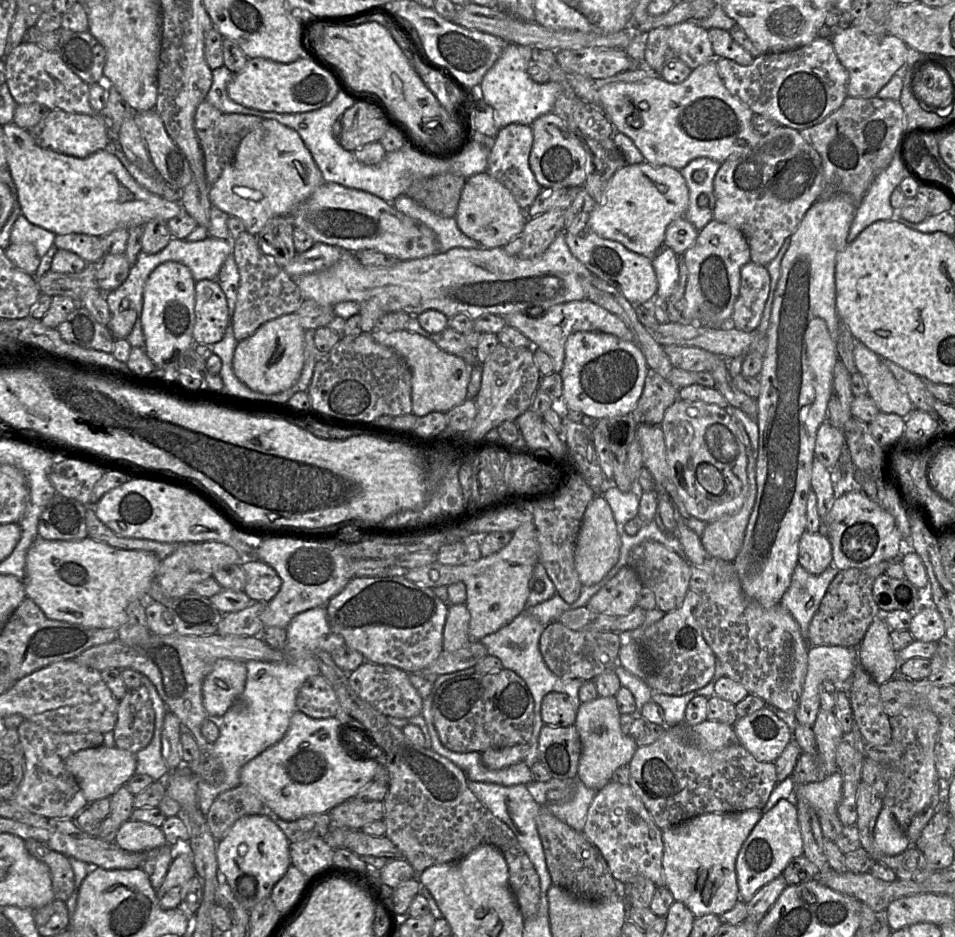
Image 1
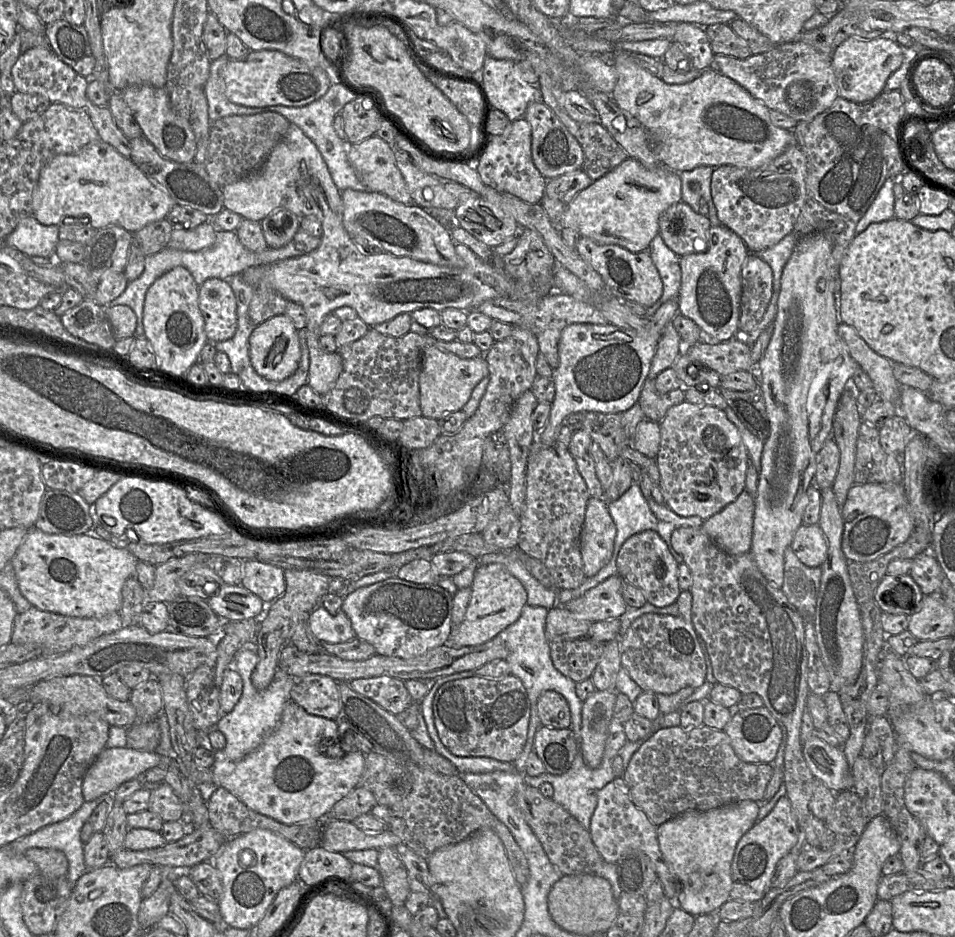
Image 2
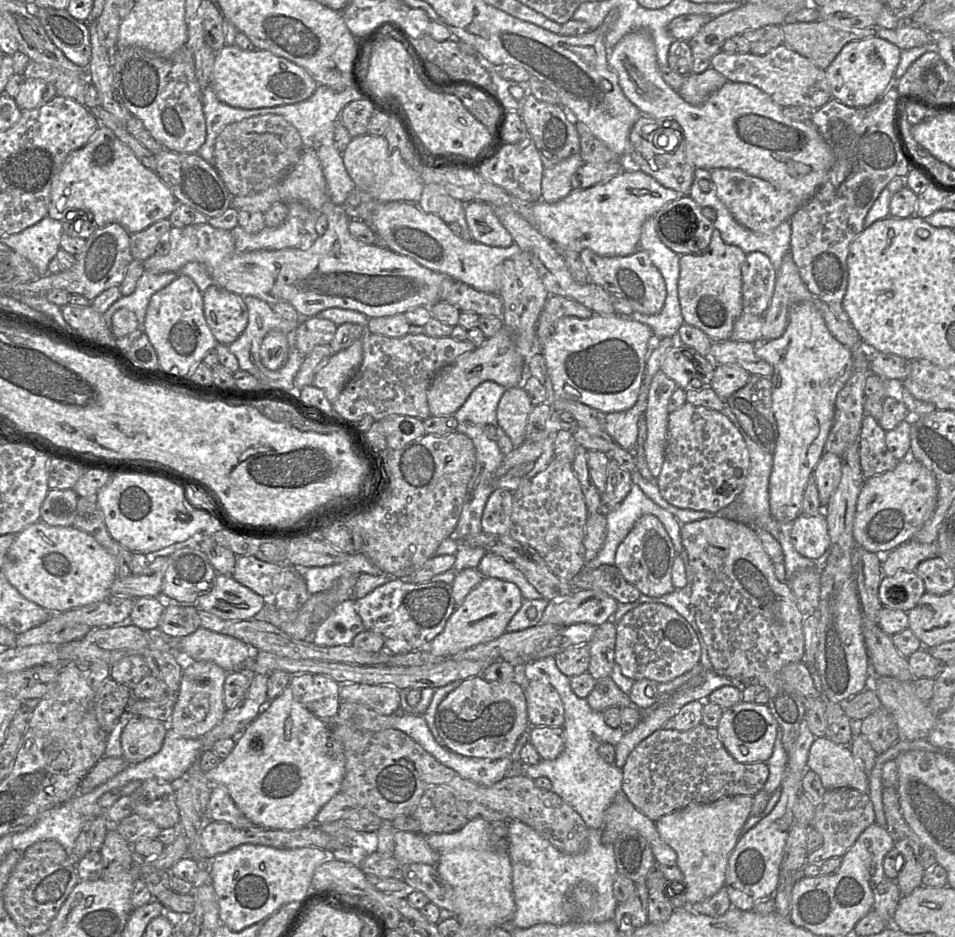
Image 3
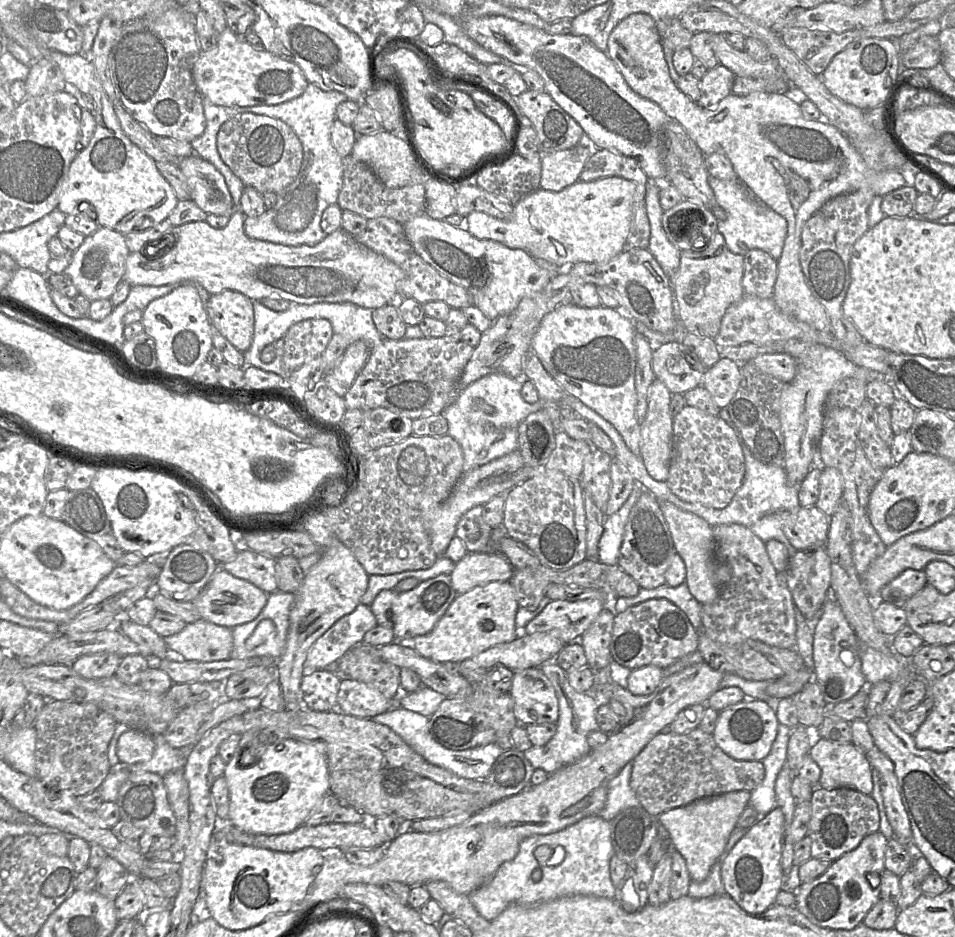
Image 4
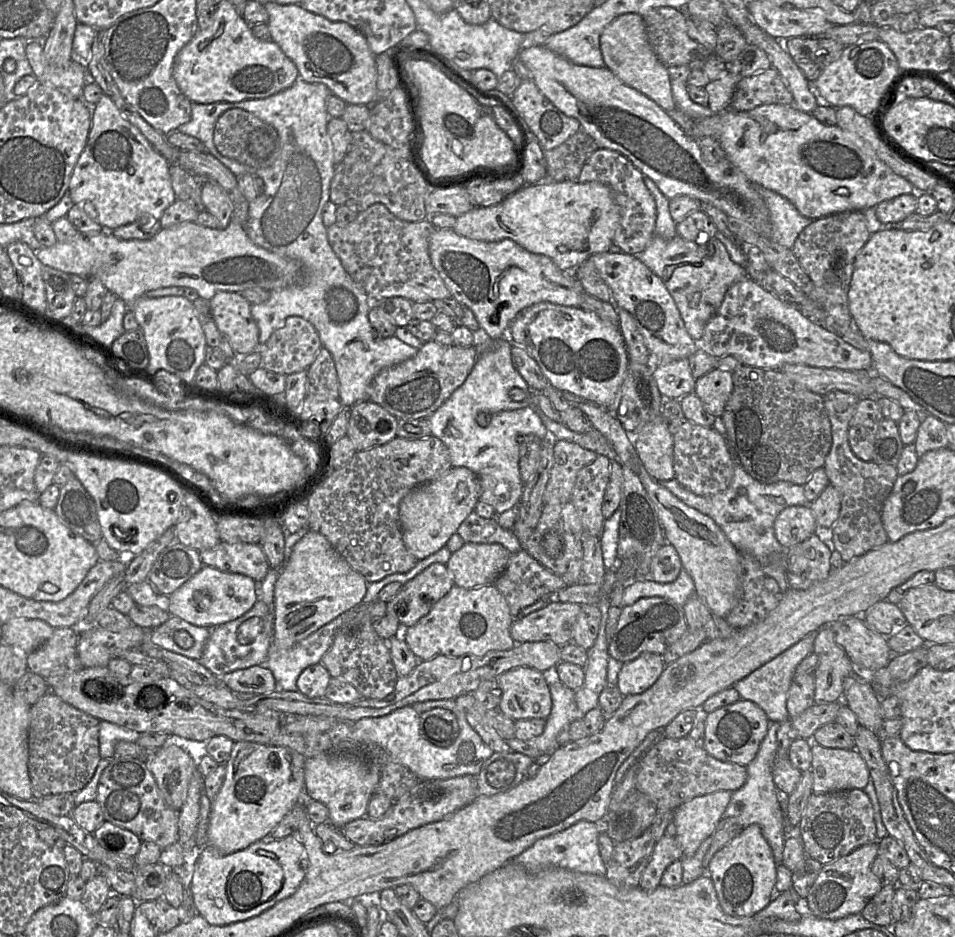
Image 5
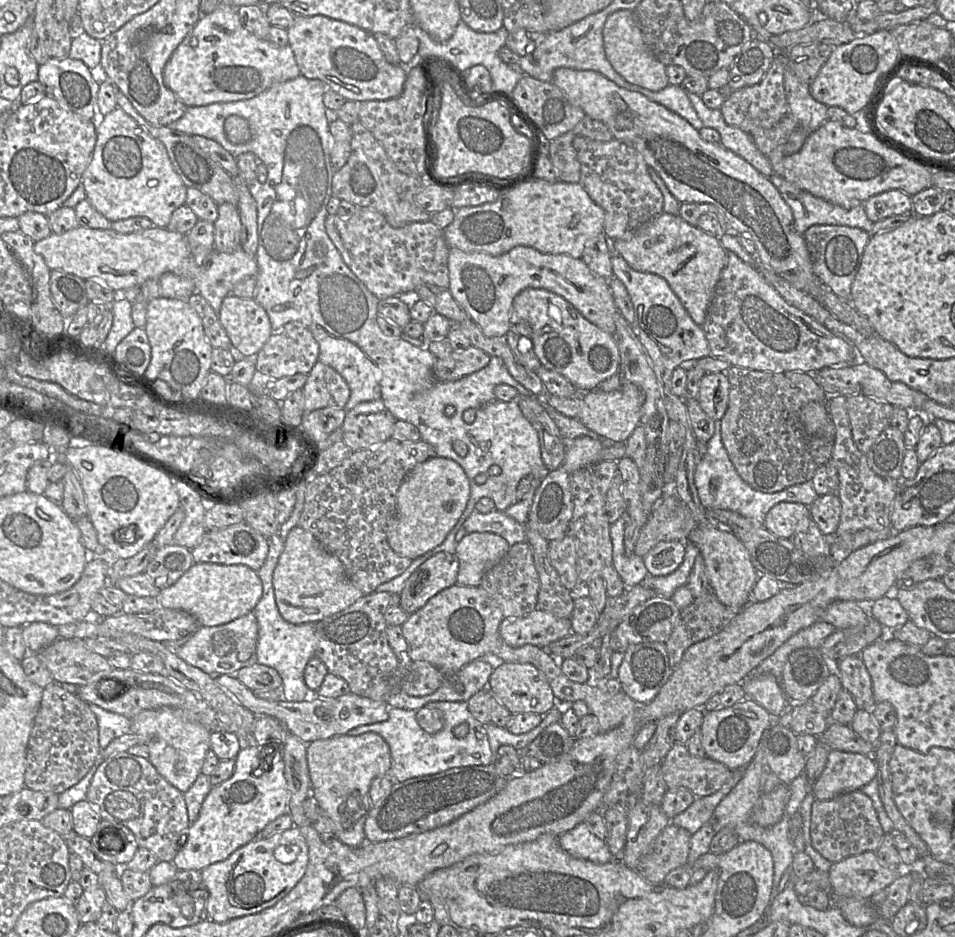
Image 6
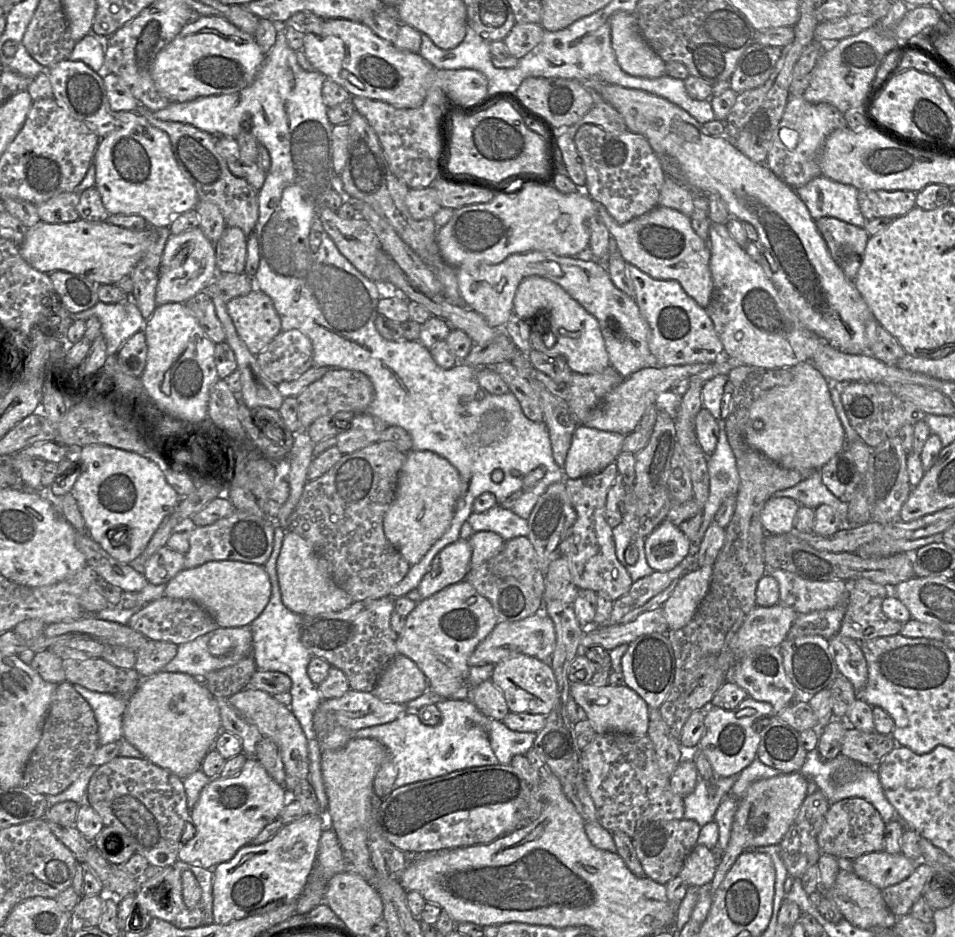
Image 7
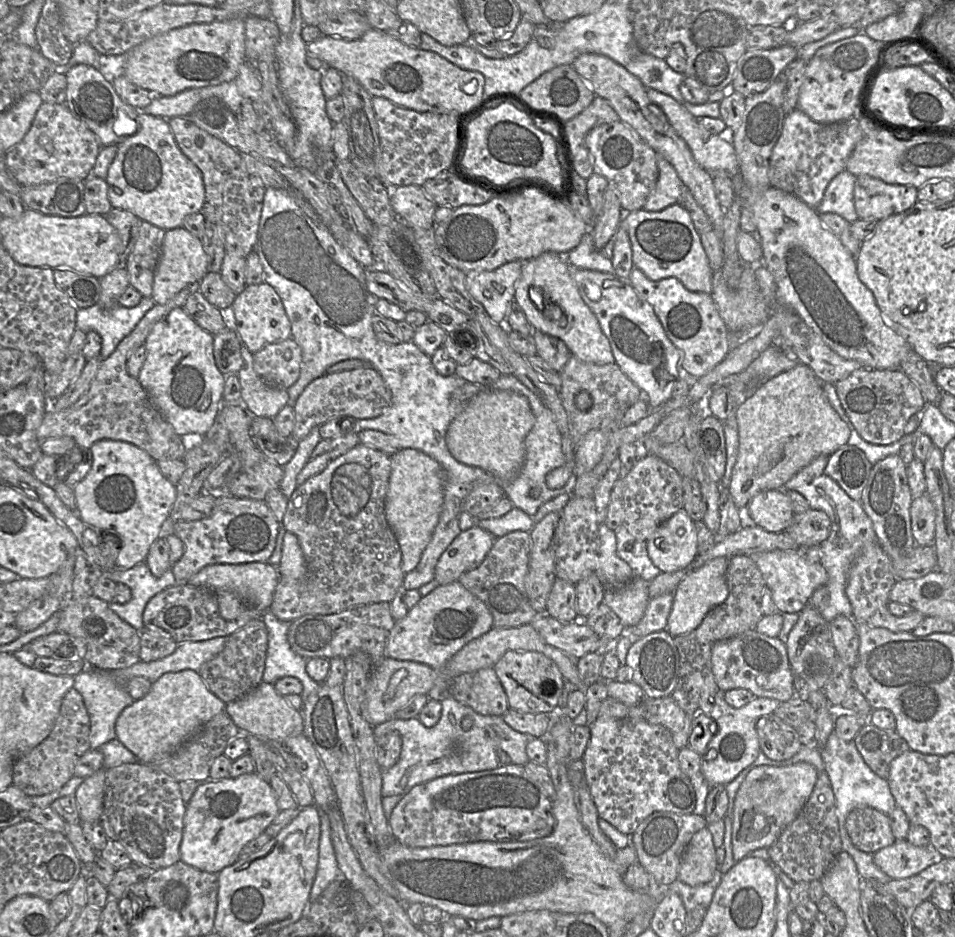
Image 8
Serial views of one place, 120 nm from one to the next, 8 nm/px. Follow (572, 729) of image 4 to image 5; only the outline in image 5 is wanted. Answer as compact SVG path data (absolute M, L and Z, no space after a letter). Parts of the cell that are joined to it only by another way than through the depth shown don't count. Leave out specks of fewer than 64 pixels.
M552 674L549 678L549 687L552 709L546 719L543 733L527 741L517 738L506 740L512 751L527 755L534 760L540 756L551 756L559 747L570 742L570 724L576 719L583 718L572 689Z

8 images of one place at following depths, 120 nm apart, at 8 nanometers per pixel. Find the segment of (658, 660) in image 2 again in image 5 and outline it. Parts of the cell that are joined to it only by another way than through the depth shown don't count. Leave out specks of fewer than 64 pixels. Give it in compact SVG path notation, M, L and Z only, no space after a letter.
M647 597L623 606L608 646L610 657L623 664L644 652L664 654L688 630L683 606L663 597Z

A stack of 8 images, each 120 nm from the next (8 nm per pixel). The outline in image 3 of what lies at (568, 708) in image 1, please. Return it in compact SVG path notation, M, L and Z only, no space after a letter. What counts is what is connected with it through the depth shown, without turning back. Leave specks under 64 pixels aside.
M532 680L524 684L529 724L533 727L562 727L564 707L557 690L547 682Z

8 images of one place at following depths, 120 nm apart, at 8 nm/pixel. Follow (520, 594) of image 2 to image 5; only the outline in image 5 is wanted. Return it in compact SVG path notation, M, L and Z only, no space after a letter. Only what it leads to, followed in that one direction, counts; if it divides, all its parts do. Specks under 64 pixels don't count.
M494 584L477 588L454 585L426 616L415 625L403 628L402 636L420 660L429 660L439 655L483 656L491 651L510 650L517 645L510 634L514 619L507 601Z

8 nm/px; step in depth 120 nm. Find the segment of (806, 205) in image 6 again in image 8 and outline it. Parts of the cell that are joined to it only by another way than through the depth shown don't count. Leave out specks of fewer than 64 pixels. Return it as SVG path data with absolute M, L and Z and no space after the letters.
M847 170L838 173L828 184L815 210L818 213L836 213L851 224L855 222L859 218L854 206L856 177Z

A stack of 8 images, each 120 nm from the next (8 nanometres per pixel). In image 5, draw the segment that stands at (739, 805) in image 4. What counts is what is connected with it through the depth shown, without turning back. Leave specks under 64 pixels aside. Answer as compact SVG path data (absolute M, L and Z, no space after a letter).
M732 791L696 797L674 810L673 822L684 856L693 856L701 843L713 835L726 810Z

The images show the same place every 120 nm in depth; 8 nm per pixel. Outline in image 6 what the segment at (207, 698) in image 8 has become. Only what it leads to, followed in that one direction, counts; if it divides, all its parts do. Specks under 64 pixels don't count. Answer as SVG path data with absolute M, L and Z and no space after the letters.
M173 707L144 710L131 720L132 732L142 738L149 748L149 761L170 784L186 793L202 773L207 753L210 751L211 732L202 725L189 721Z

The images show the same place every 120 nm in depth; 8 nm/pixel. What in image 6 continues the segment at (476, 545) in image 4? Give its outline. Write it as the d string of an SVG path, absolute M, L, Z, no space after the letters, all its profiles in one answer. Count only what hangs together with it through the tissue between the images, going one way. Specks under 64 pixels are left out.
M494 509L483 514L474 510L462 526L468 534L491 532L503 537L510 546L526 541L524 524L518 523L504 511Z

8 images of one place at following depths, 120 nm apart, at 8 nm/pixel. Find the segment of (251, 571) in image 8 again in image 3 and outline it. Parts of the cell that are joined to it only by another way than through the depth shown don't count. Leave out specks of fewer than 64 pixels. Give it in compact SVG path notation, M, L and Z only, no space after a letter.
M217 574L212 588L197 599L196 605L222 619L241 621L254 618L265 600L232 576Z

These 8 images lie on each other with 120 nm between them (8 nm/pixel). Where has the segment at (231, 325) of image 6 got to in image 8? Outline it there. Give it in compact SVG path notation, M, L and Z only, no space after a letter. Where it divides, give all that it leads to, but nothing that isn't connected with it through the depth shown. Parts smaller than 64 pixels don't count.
M265 282L247 285L236 296L231 309L240 340L253 354L268 344L277 343L291 337L291 324L281 298L274 288Z

